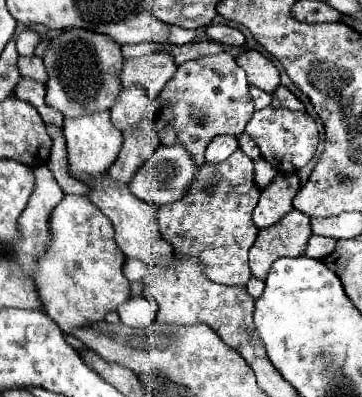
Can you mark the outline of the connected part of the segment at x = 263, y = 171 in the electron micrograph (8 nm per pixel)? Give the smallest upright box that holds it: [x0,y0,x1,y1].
[255,158,277,186]

